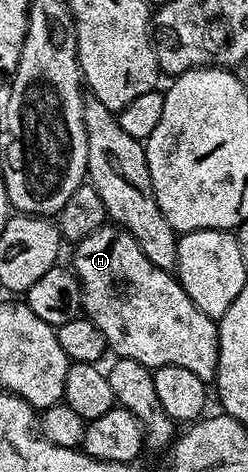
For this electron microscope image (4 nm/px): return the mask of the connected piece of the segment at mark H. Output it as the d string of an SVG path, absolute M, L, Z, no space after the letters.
M107 222L76 243L73 250L73 271L83 289L82 311L95 323L97 330L101 330L108 349L116 352L116 357L141 362L152 370L161 366L181 366L185 370L193 370L193 374L204 382L214 381L219 365L218 323L193 306L189 294L185 294L178 279L168 269L153 266L153 262L145 258L133 234Z

